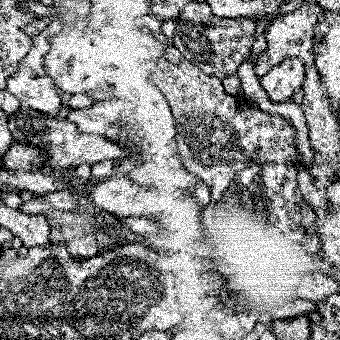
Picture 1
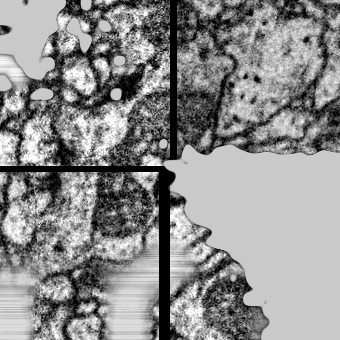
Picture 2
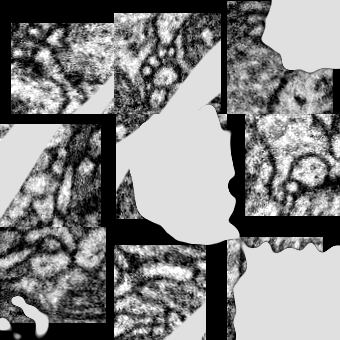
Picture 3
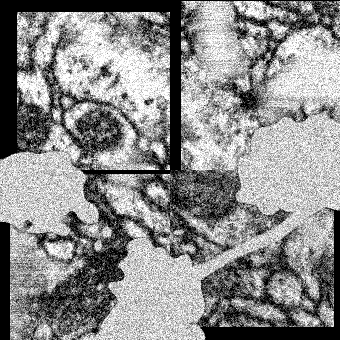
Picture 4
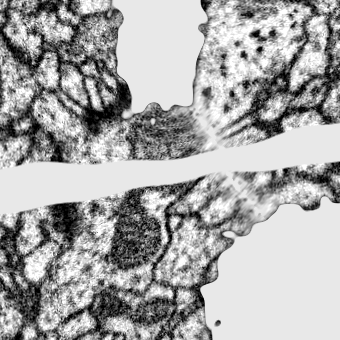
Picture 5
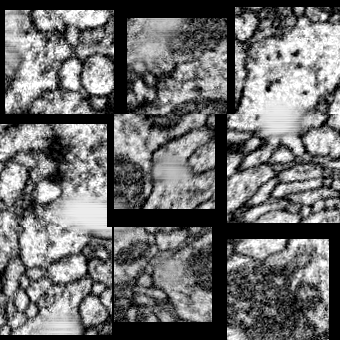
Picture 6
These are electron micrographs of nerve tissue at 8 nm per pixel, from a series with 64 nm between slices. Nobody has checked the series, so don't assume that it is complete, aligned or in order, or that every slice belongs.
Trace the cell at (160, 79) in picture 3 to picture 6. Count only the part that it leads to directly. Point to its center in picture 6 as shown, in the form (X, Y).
(207, 157)

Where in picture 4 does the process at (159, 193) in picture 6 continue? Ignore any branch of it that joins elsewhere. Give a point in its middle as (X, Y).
(157, 193)

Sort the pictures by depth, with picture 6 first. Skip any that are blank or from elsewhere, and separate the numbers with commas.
6, 5, 2, 1, 4, 3

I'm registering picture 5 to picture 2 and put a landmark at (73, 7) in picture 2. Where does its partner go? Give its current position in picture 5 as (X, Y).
(59, 15)

